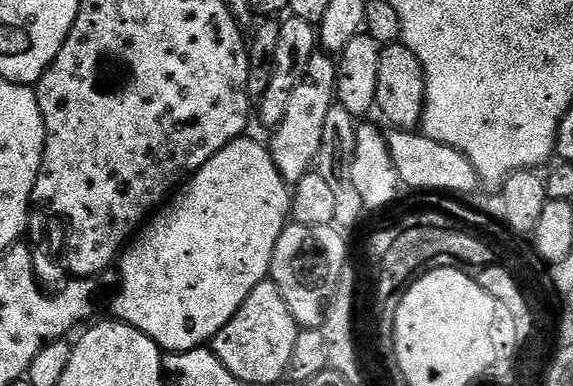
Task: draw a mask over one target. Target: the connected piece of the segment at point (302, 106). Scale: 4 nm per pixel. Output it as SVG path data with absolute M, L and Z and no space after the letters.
M317 50L306 66L306 74L294 94L290 94L290 103L286 105L286 114L282 122L271 129L272 144L270 151L272 161L290 186L296 185L305 174L313 171L316 159L322 146L322 126L326 123L326 113L336 103L336 60L329 53Z

